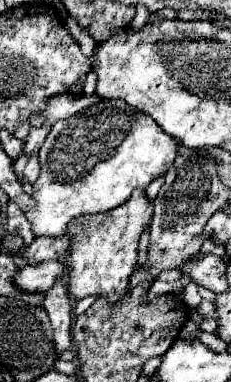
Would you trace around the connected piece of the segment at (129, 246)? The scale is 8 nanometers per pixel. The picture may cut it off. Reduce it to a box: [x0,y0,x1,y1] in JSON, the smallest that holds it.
[68,192,154,302]

